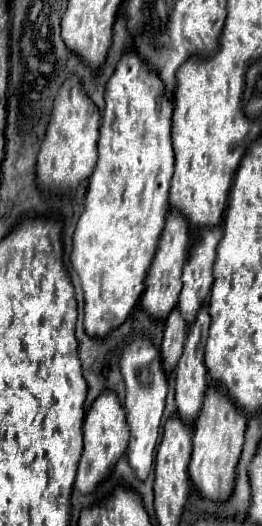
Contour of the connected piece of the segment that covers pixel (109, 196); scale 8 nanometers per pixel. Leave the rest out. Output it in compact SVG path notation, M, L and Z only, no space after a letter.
M125 52L105 90L105 112L99 134L99 160L89 178L85 194L85 208L73 234L71 264L79 274L85 294L85 332L91 338L105 338L111 330L121 326L139 296L145 290L145 276L165 226L169 212L169 184L175 170L175 152L171 146L171 114L173 102L163 92L163 82L149 70L147 62L139 60L135 52Z

